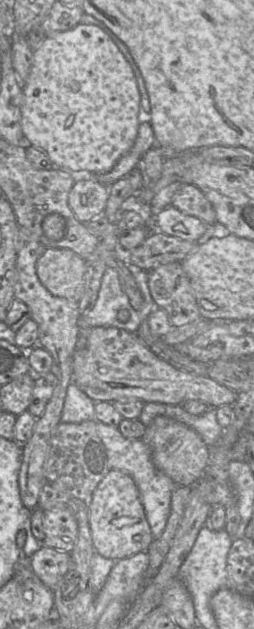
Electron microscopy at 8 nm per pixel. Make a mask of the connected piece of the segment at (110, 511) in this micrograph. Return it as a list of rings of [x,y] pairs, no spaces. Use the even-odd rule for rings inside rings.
[[[110,469],[94,490],[89,524],[96,553],[115,561],[147,551],[154,541],[138,487],[132,477],[121,470]]]

